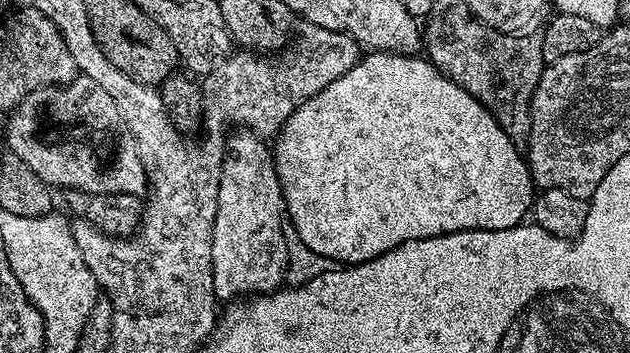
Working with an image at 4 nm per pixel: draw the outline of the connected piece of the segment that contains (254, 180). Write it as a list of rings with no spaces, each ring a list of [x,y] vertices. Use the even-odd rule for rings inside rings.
[[[236,129],[227,136],[224,158],[220,160],[218,209],[214,217],[212,238],[212,276],[217,300],[236,301],[241,297],[262,295],[275,291],[285,282],[288,270],[288,241],[284,194],[278,181],[276,160],[263,138],[251,129]]]

